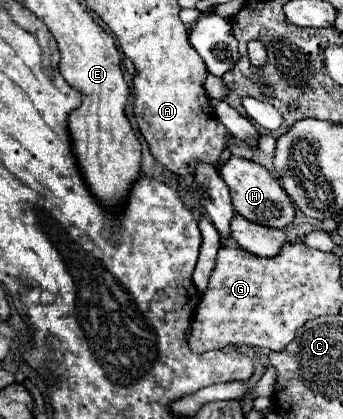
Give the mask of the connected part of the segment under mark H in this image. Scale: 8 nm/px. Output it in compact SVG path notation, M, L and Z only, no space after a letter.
M233 156L229 162L223 164L219 174L225 180L225 184L229 186L235 212L241 214L243 218L247 218L255 224L261 224L261 226L269 226L269 228L285 228L293 222L295 208L293 208L293 204L289 204L289 198L285 196L285 190L281 188L279 180L273 178L273 174L267 168L263 168L251 160Z

